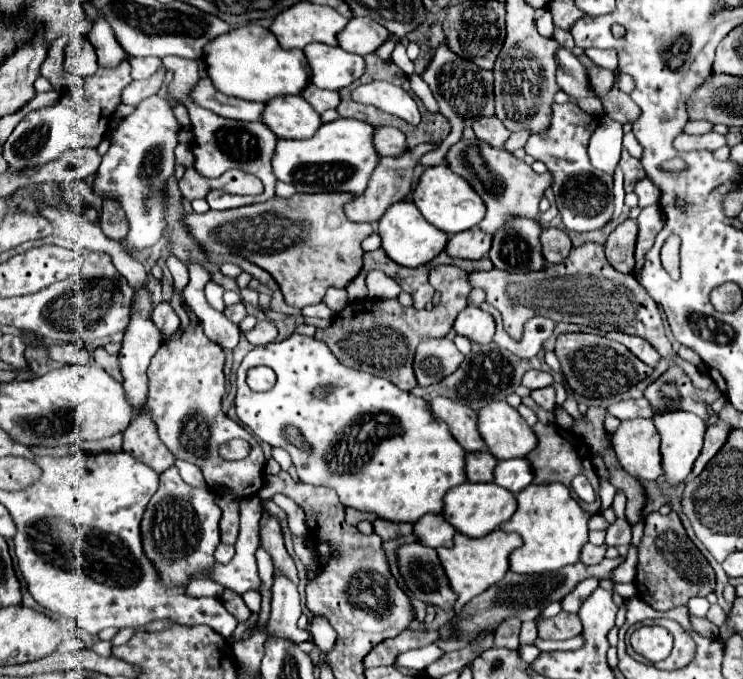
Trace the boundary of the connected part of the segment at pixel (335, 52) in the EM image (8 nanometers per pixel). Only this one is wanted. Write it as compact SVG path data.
M309 44L303 52L311 64L311 82L327 90L341 90L359 80L365 72L365 60L343 48Z

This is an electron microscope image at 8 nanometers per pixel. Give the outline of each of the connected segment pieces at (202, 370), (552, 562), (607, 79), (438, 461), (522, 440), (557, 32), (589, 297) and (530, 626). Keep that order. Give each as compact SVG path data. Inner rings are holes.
M187 324L173 334L171 340L163 342L157 354L151 358L147 368L149 396L147 406L151 408L153 420L157 424L159 436L165 446L181 460L193 462L201 468L209 488L219 492L241 494L243 498L255 496L263 486L263 466L265 456L257 438L243 428L239 422L231 420L223 408L221 398L225 394L225 352L219 344L211 342L199 324ZM231 438L243 438L251 442L253 450L243 460L227 462L219 456L219 444Z
M531 484L517 496L519 508L511 520L501 528L505 532L517 532L525 544L511 554L511 570L517 574L553 572L567 564L579 562L581 548L587 544L587 522L594 514L585 512L577 500L571 498L565 484Z
M585 54L579 58L585 68L589 70L589 82L593 82L593 90L595 90L595 96L597 98L603 98L611 86L613 86L613 72L609 68L601 68L597 66L593 60L589 60Z
M291 334L281 342L253 348L237 370L235 408L241 424L247 426L259 440L279 446L291 454L301 482L333 488L339 494L341 504L347 508L373 512L391 522L417 522L429 512L439 514L443 510L445 492L467 482L465 450L453 438L449 426L433 416L427 400L399 390L385 378L339 364L339 360L323 342L309 336ZM253 366L269 366L275 370L277 384L267 392L253 392L245 382L247 370ZM317 386L327 386L329 396L315 398L311 390ZM287 424L293 424L303 432L313 446L313 454L301 452L283 438L283 428Z
M505 400L479 410L479 432L497 460L525 456L537 446L533 428Z
M555 27L553 37L560 45L569 50L572 50L575 46L573 37L569 31Z
M587 242L579 248L573 248L571 254L555 266L547 266L541 272L533 274L509 274L497 268L489 272L471 272L469 282L473 288L483 288L487 302L493 304L501 316L503 326L513 340L521 340L523 324L533 316L547 316L555 322L575 322L583 326L599 328L601 332L625 332L639 338L645 338L661 356L675 358L675 364L681 366L697 388L709 388L711 378L703 376L693 364L681 360L673 354L671 342L665 336L663 320L659 314L657 302L647 294L647 290L631 274L621 274L609 266L603 246Z
M523 622L523 626L521 626L521 634L519 634L519 642L521 642L521 646L525 646L525 644L533 644L535 638L537 638L537 626L535 626L535 622Z

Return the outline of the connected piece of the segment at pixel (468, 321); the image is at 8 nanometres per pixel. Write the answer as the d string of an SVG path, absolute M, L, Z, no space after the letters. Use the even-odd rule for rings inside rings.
M467 306L457 314L457 320L453 324L453 330L459 336L465 336L477 344L489 344L493 338L495 322L489 312L483 312L481 308Z

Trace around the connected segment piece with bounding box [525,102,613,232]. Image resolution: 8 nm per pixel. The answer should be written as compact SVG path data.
M553 104L553 120L549 130L545 134L533 134L525 144L525 152L535 160L541 160L553 174L553 192L563 224L567 230L575 232L599 230L613 214L613 176L593 168L587 156L587 144L597 126L599 120L581 110L577 104Z

